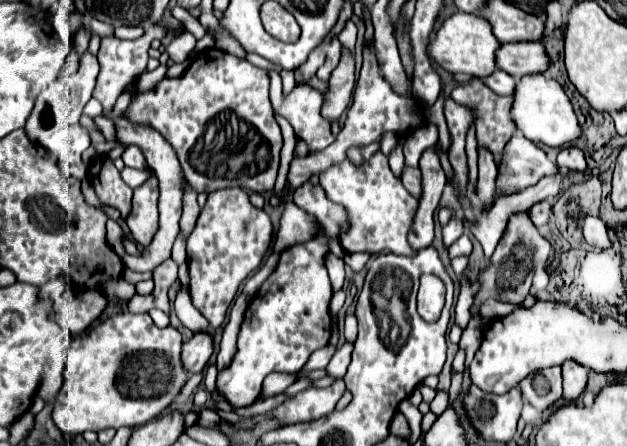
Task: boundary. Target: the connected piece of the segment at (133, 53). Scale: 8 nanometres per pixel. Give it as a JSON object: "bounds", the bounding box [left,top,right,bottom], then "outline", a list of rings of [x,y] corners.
{"bounds":[94,24,166,112],"outline":[[[151,24],[147,27],[146,34],[142,38],[136,40],[120,40],[120,38],[102,38],[100,42],[100,50],[98,50],[98,62],[100,62],[100,74],[96,80],[96,88],[94,88],[94,98],[104,106],[104,112],[110,112],[118,100],[118,96],[124,92],[126,86],[134,84],[138,80],[138,76],[146,70],[146,62],[148,62],[148,50],[150,50],[150,42],[154,38],[164,38],[166,30]]]}

